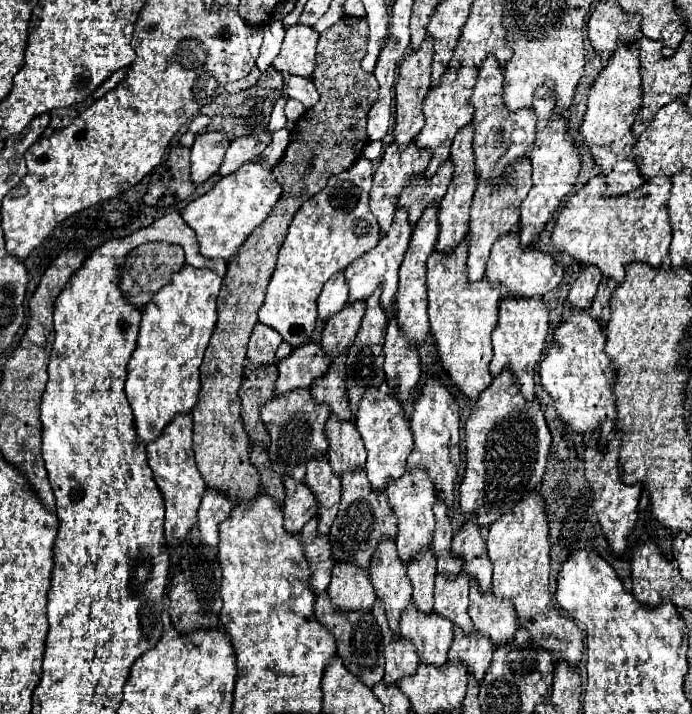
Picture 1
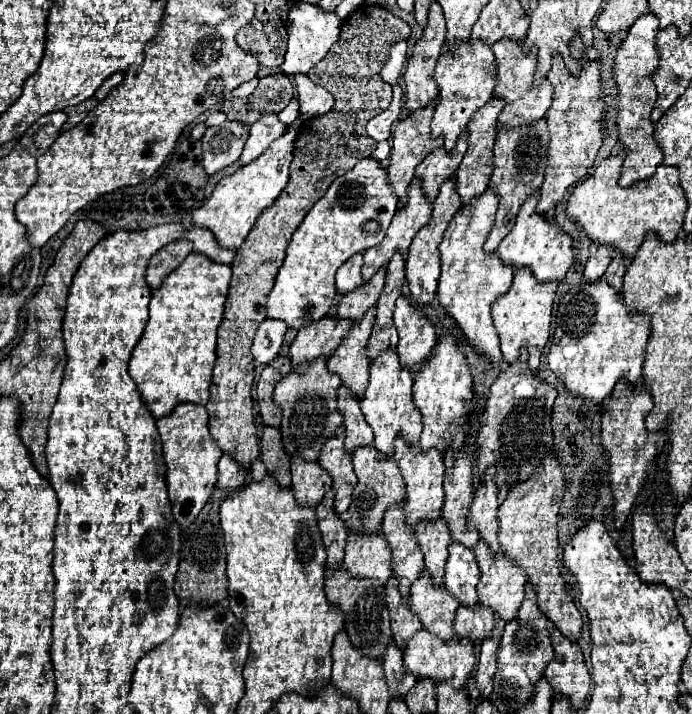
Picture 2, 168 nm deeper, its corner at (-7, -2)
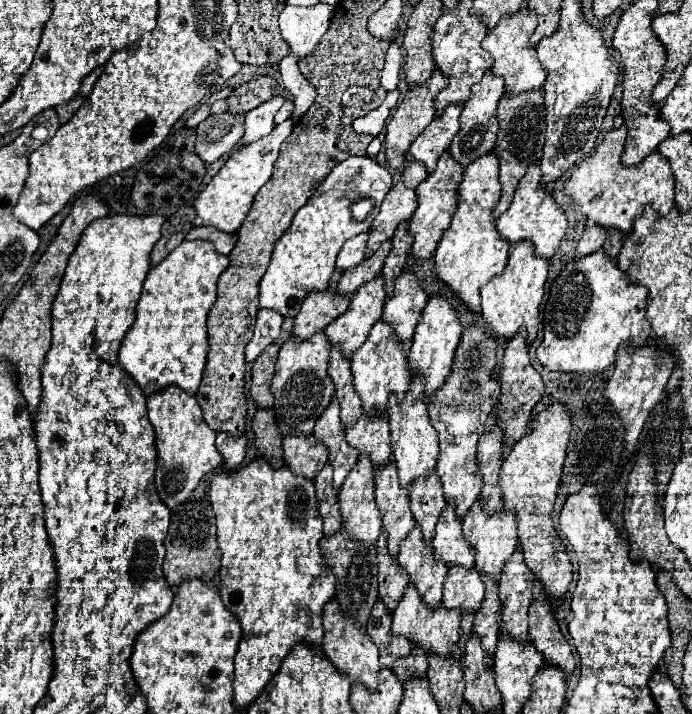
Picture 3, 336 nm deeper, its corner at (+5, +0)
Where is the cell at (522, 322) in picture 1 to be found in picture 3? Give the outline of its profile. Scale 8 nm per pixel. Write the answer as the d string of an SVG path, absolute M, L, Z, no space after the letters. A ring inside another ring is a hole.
M520 242L512 248L508 264L500 276L490 280L480 296L482 296L482 318L496 338L510 340L520 328L526 330L526 344L532 344L538 332L538 312L544 296L544 282L548 276L548 262L544 258L534 256L532 244Z

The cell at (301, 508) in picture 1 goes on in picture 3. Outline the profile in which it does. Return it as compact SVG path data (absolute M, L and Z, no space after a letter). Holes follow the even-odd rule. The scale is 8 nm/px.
M288 436L284 438L284 462L294 472L308 480L314 480L328 462L326 448L314 436Z

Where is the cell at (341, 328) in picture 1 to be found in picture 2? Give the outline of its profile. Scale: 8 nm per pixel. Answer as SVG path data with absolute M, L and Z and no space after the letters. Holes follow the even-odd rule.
M380 268L374 278L370 278L368 282L358 286L356 290L344 294L338 304L338 316L358 322L368 308L376 306L378 296L384 288L384 280L386 280L386 268Z

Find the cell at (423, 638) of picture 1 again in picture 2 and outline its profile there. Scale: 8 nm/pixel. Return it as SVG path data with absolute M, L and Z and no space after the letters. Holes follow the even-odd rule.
M422 570L420 578L412 582L410 600L412 600L412 612L416 612L416 616L420 618L422 626L428 632L438 634L444 640L454 636L452 624L460 602L456 602L456 598L448 594L446 588L432 586L428 570Z

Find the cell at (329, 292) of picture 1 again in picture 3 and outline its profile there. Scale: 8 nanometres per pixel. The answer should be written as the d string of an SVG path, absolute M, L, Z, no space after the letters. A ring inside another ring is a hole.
M358 234L352 240L346 240L346 244L342 246L342 250L338 252L338 258L336 258L338 272L346 272L364 260L366 240L368 240L368 234Z

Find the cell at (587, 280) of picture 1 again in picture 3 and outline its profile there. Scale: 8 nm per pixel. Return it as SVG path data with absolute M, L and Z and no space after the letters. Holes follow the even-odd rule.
M586 224L586 230L578 242L578 256L588 256L590 252L596 252L602 248L606 240L606 230L596 224Z

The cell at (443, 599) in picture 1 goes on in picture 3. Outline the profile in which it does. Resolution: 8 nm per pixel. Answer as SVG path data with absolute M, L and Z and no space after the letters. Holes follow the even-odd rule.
M446 506L440 514L432 546L436 560L442 560L442 564L446 564L448 568L474 568L474 552L462 536L462 524L456 518L452 506Z

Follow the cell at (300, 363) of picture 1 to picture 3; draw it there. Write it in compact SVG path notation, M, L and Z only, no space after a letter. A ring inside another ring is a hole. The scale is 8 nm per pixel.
M310 292L304 298L300 314L294 318L292 336L298 340L308 340L316 332L322 332L330 322L348 310L350 298L338 296L336 292Z

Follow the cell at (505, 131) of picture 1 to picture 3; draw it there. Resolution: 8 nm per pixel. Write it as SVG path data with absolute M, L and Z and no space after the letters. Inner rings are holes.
M520 10L518 14L512 14L508 18L502 18L494 30L488 32L488 36L482 40L482 48L486 52L490 52L490 56L494 58L494 66L492 66L492 74L500 76L504 80L504 88L506 94L522 94L522 92L532 92L532 90L540 90L544 86L546 80L546 70L542 68L542 64L536 58L536 52L528 46L528 38L532 36L536 28L536 16L530 14L528 10Z

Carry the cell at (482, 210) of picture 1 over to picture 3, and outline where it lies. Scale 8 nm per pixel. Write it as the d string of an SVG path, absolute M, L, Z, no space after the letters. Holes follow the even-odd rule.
M534 90L534 92L524 92L518 96L502 96L498 110L496 110L496 118L498 118L498 138L496 138L496 156L500 162L500 184L502 184L502 196L492 212L492 218L500 218L500 214L504 210L508 210L514 190L518 186L518 180L524 176L524 172L528 170L530 164L536 164L542 156L542 146L544 146L544 132L546 132L546 124L544 124L544 94L542 90Z

